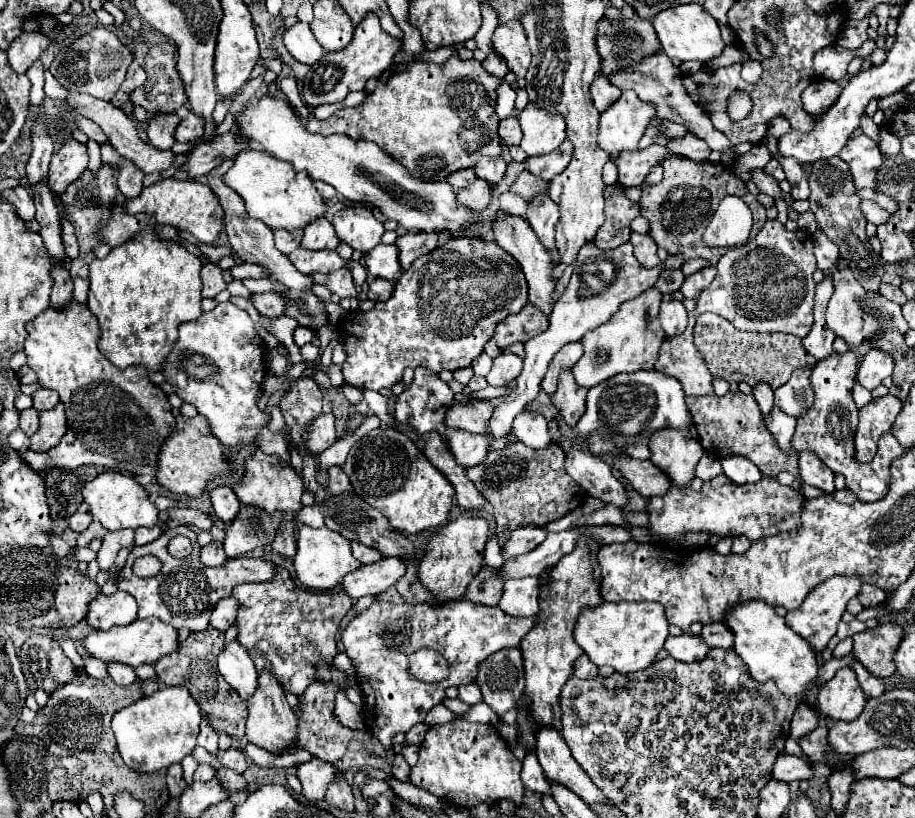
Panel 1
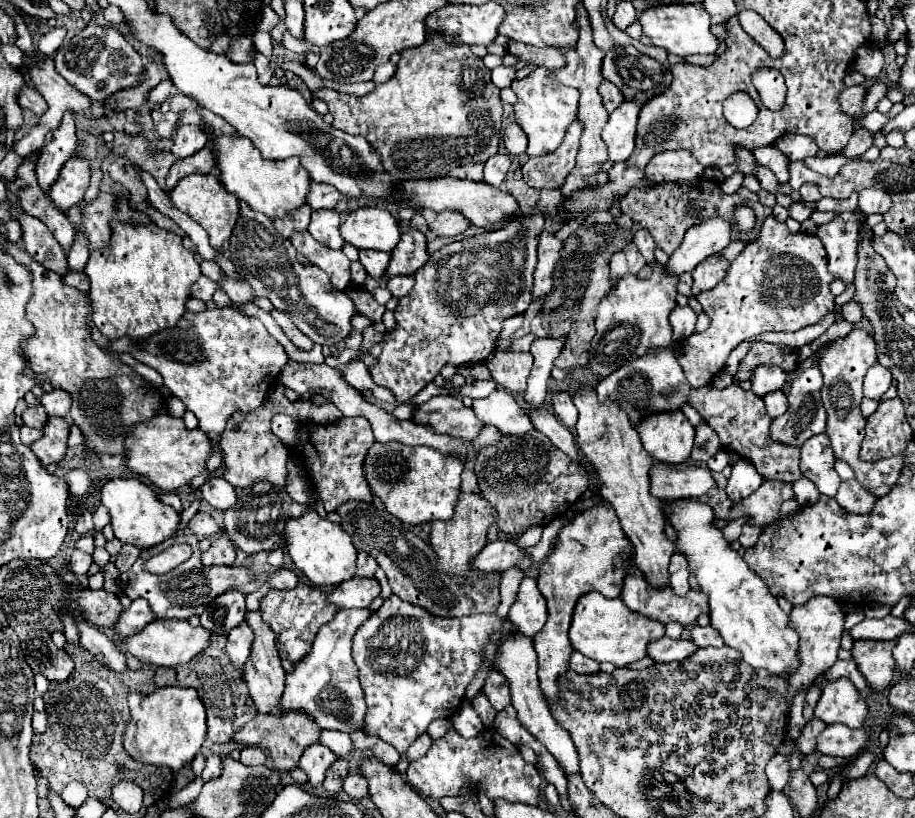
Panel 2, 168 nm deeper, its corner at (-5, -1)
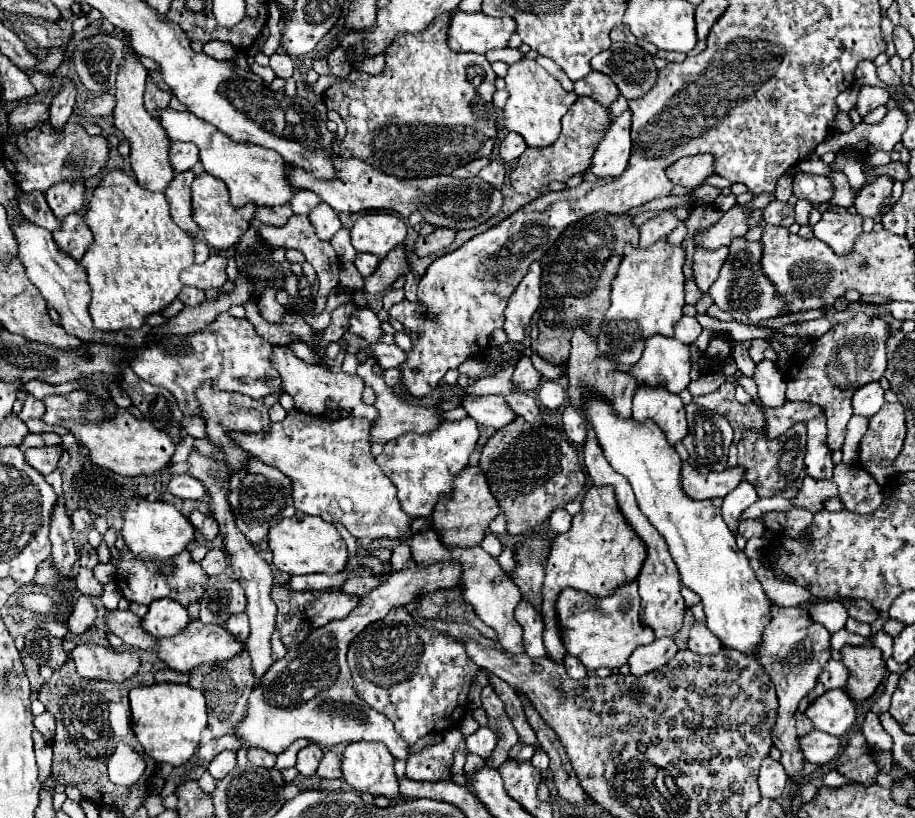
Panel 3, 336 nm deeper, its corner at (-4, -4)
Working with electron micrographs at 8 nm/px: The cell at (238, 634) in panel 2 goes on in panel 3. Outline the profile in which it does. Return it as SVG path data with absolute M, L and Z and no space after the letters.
M239 613L239 615L231 615L229 621L227 621L227 631L237 635L237 639L241 639L241 643L249 637L249 621L247 621L247 615L245 613Z

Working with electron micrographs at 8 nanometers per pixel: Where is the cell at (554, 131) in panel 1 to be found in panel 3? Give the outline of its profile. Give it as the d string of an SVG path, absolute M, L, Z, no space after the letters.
M531 59L513 63L505 83L509 91L509 99L503 107L505 127L519 133L529 147L551 147L561 133L561 117L577 101L577 95L573 91L565 91L555 77L551 77L541 65L537 65L537 61Z

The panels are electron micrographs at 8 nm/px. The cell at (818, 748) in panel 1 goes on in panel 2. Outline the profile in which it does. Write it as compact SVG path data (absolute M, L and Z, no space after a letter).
M812 718L810 722L806 722L804 730L796 740L796 746L802 754L812 754L816 750L816 738L818 738L818 732L822 732L822 728L826 728L826 724L818 718Z

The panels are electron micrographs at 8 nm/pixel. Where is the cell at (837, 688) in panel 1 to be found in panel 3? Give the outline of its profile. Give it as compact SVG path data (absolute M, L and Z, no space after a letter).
M831 689L825 691L813 705L809 705L805 715L813 721L815 729L841 737L853 729L857 709L845 689Z

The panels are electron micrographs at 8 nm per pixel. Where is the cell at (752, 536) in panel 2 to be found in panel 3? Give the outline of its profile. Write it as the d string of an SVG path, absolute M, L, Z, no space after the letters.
M747 519L747 521L741 521L741 523L739 523L737 533L743 535L745 539L751 539L751 537L763 539L763 537L765 537L765 527L763 527L763 523L757 521L757 519Z

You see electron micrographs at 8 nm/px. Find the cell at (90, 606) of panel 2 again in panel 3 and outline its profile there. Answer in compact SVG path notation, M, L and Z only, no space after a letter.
M105 611L105 627L107 631L115 633L117 637L123 639L125 645L133 645L137 649L149 649L153 651L157 647L157 639L147 635L141 625L139 625L139 617L133 611Z

